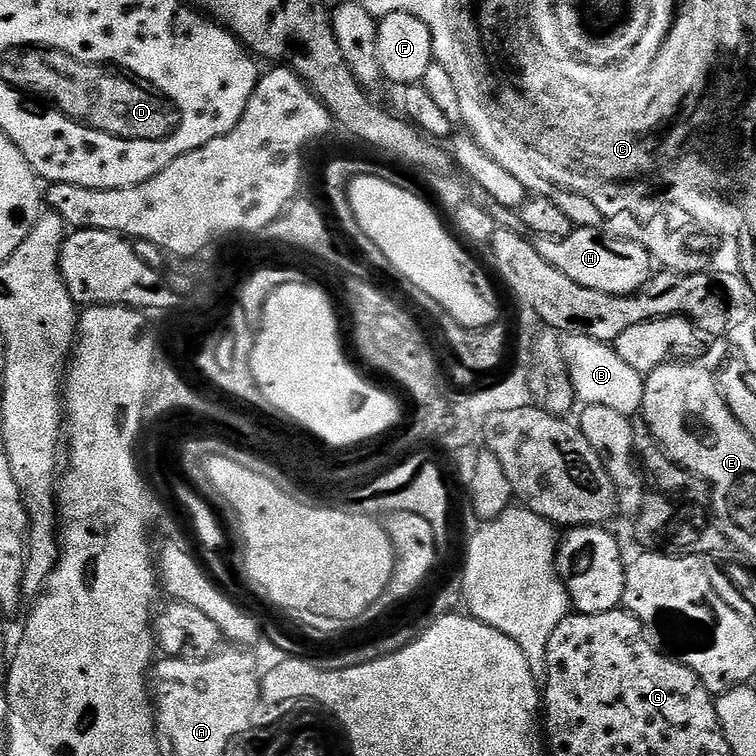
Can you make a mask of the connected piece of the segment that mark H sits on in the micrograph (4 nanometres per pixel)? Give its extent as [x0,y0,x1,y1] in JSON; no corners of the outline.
[535,227,654,296]

